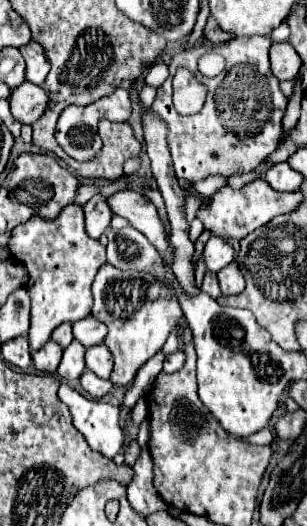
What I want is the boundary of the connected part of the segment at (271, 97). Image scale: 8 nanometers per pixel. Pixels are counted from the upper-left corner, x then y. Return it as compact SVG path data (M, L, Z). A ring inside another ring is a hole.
M234 37L224 45L204 43L190 51L182 51L170 61L170 77L158 89L152 109L168 121L168 145L174 161L174 171L178 177L190 181L202 181L210 175L244 175L254 171L276 147L282 133L282 115L286 111L288 99L278 87L278 79L270 71L268 49L270 37ZM208 53L220 53L226 59L226 67L216 77L206 77L210 87L204 109L198 115L178 115L172 102L172 79L178 67L198 71L198 59ZM218 153L218 157L214 157Z

